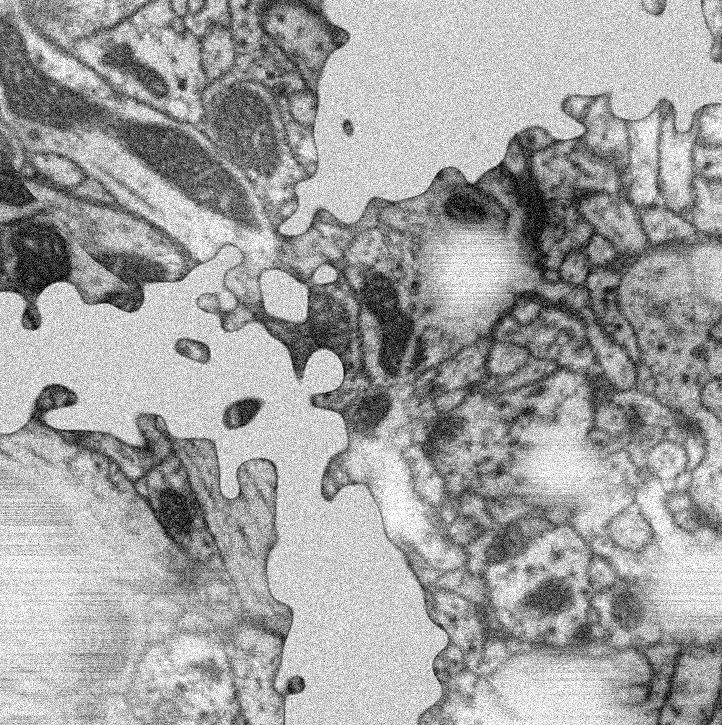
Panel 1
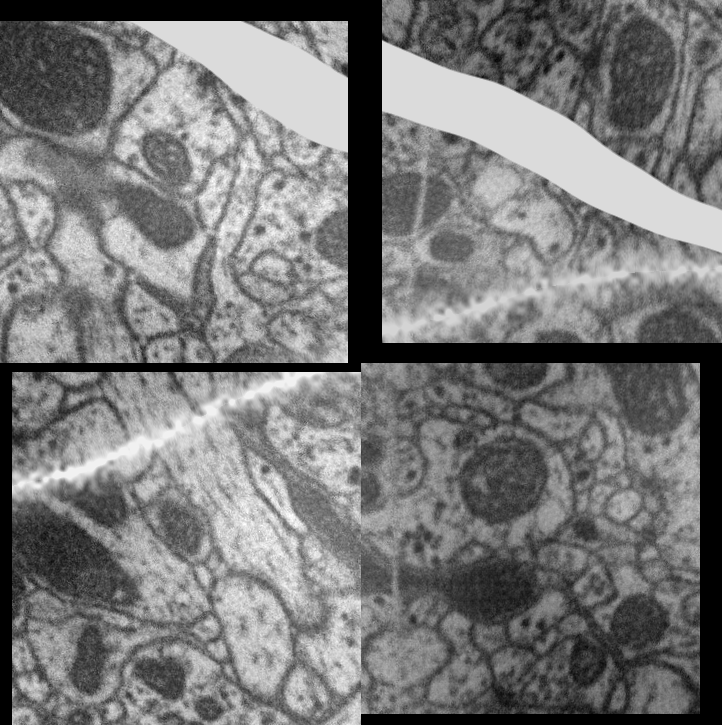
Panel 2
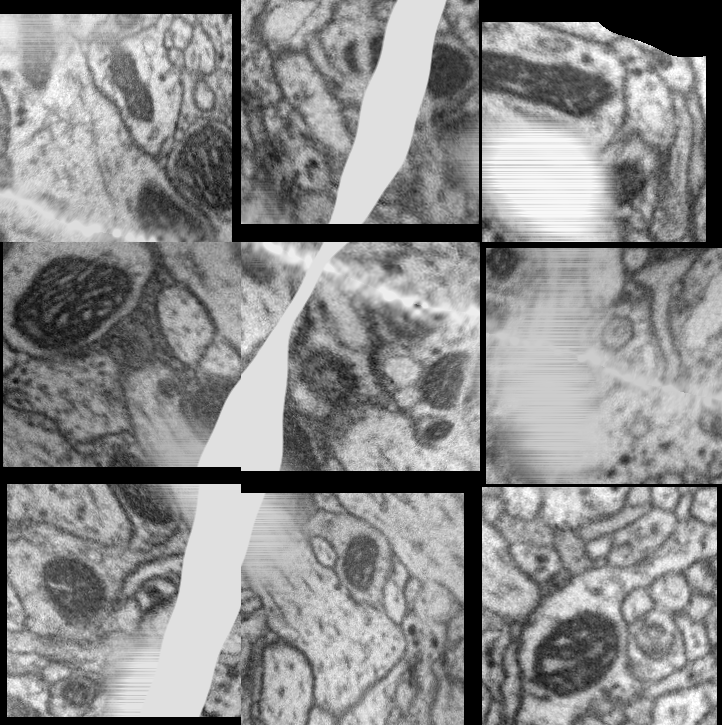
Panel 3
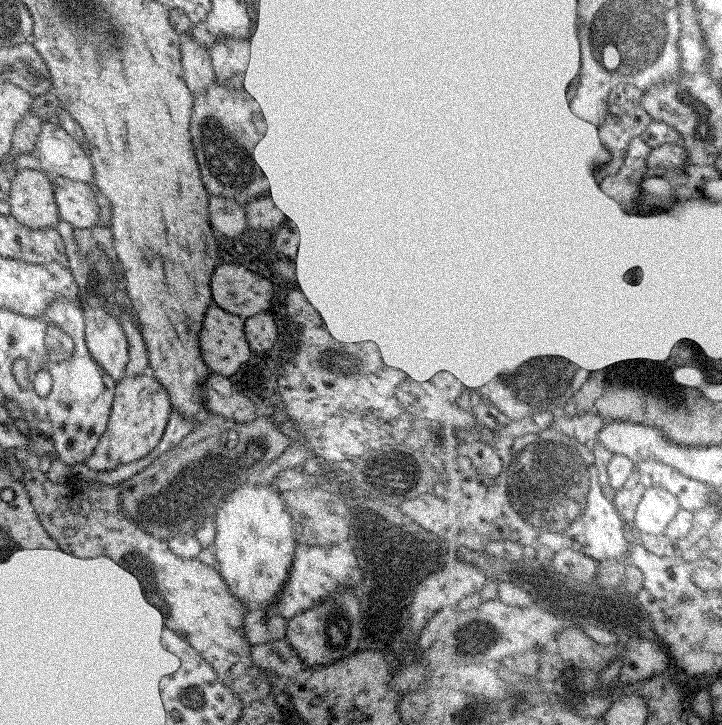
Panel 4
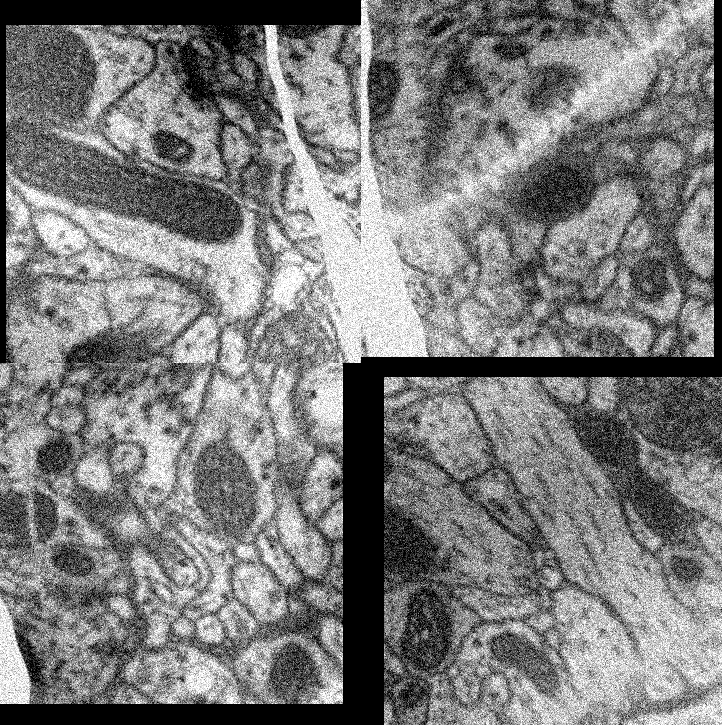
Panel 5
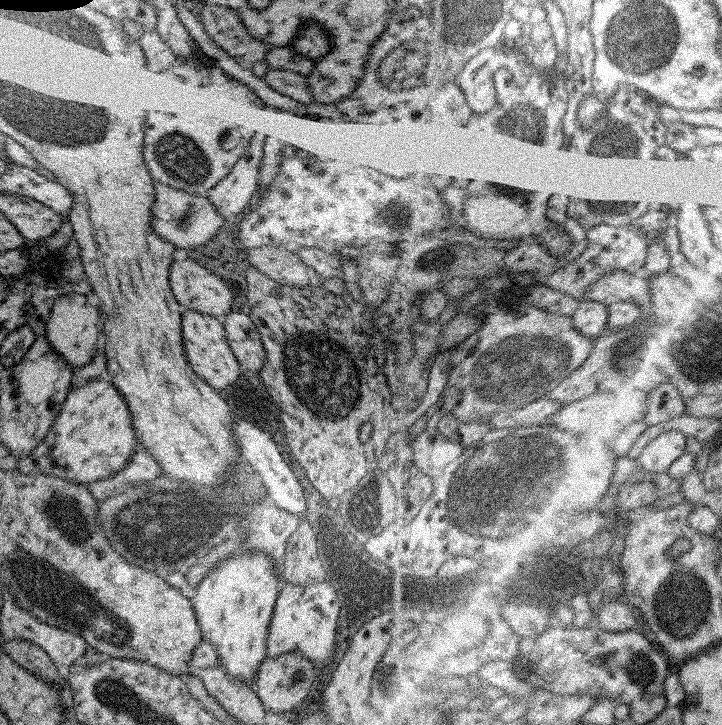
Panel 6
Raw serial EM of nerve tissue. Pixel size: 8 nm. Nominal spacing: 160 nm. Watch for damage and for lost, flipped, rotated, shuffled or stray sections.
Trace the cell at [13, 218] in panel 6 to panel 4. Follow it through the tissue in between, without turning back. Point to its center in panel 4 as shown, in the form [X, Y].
[76, 205]

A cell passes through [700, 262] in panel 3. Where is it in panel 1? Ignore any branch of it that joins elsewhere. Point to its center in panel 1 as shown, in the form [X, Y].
[674, 323]

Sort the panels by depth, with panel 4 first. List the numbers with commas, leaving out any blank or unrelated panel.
4, 6, 2, 5, 1, 3

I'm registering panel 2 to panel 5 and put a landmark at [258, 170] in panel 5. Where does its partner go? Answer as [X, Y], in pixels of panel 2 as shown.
[232, 186]

